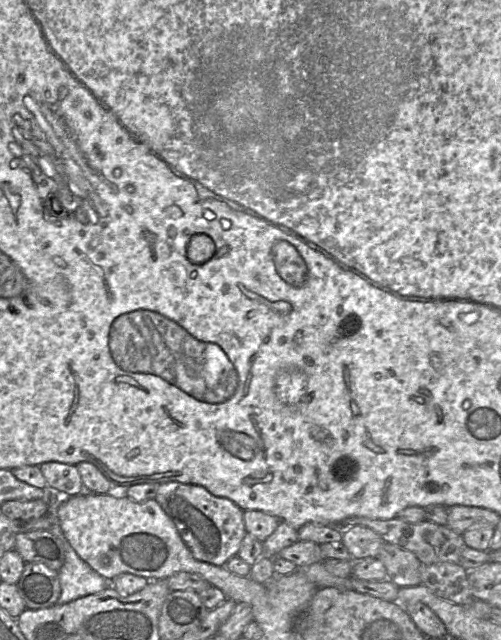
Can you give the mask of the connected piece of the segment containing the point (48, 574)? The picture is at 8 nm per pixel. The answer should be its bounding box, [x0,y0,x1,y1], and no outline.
[16,563,61,609]

